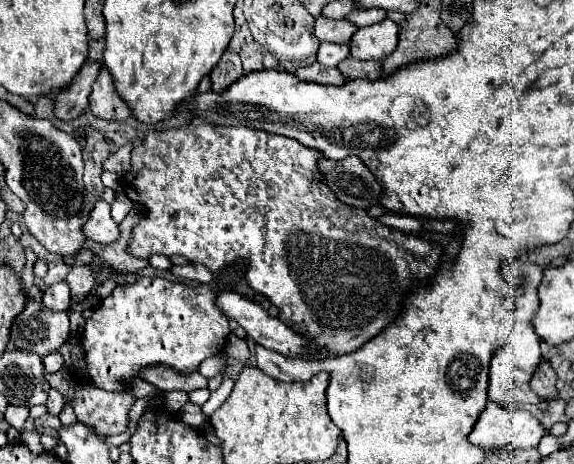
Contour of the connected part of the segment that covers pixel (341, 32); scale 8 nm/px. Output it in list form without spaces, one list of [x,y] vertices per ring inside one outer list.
[[[317,17],[315,21],[315,37],[319,41],[331,41],[331,43],[349,43],[353,33],[359,27],[347,19],[329,19],[329,17]]]

